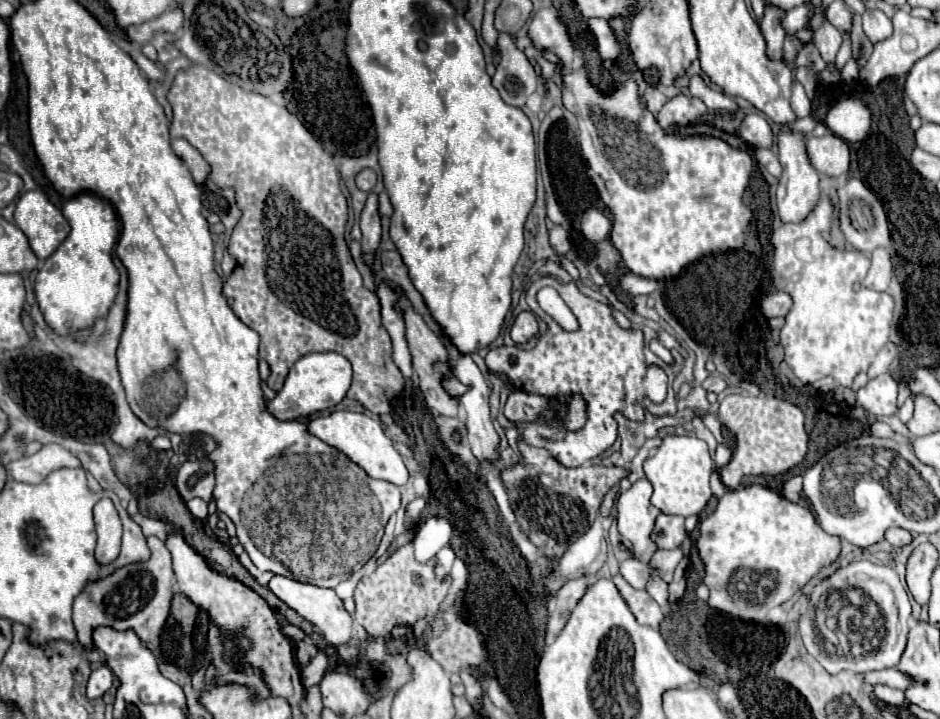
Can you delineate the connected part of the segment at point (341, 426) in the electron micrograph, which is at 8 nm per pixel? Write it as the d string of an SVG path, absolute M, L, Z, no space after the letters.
M336 410L328 416L318 416L308 422L310 434L316 438L324 440L326 444L338 448L342 454L346 454L354 464L358 464L370 478L386 480L392 484L406 484L408 480L408 470L402 462L402 456L394 450L392 440L384 434L382 426L360 412L348 412L348 410Z

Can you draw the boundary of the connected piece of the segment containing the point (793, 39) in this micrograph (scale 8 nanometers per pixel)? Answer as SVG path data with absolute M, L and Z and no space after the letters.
M794 34L786 36L786 42L784 42L784 56L782 56L784 64L792 64L802 48L804 48L804 42L800 42L798 36L794 36Z

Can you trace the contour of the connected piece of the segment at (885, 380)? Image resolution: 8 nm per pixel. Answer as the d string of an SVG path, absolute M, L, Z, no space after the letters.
M882 374L856 392L856 404L870 414L892 416L896 414L896 396L898 382L890 374Z

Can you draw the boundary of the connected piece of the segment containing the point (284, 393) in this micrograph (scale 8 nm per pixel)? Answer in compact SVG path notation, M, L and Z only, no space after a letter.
M336 352L306 354L290 368L284 388L276 394L274 400L268 402L268 412L278 420L298 420L308 418L316 412L332 410L346 396L350 382L352 382L352 366L344 356Z

